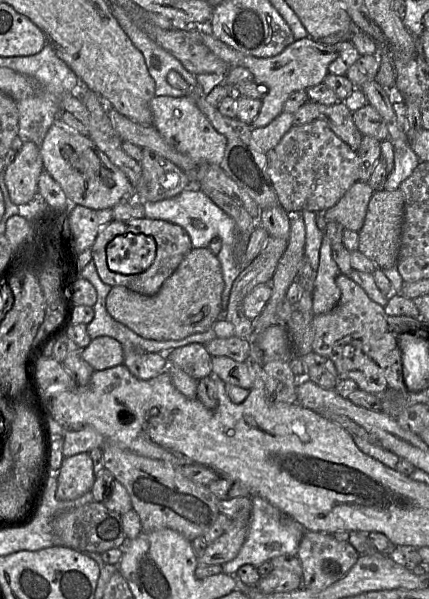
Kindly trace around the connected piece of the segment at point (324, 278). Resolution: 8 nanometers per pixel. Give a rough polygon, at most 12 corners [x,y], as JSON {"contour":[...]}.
{"contour":[[324,237],[312,292],[312,314],[340,299],[339,268]]}

